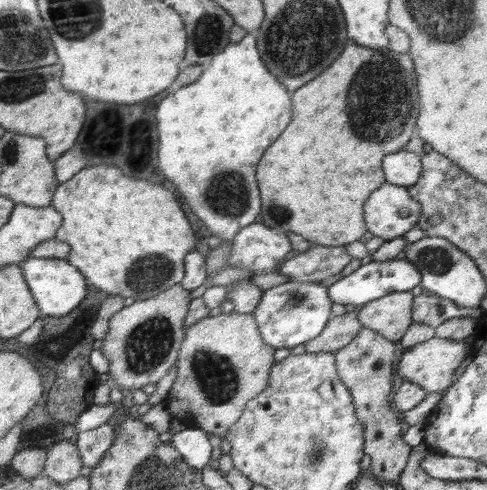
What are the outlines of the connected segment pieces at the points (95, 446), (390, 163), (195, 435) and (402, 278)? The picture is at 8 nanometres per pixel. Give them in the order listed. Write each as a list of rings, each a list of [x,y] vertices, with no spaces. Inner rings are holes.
[[[110,419],[96,429],[79,433],[78,438],[76,438],[76,445],[78,449],[81,449],[85,466],[94,468],[115,441],[116,425],[109,421]]]
[[[396,152],[384,158],[384,173],[386,182],[390,184],[412,186],[421,178],[423,164],[420,164],[420,154],[414,152]]]
[[[187,426],[180,432],[171,432],[172,438],[169,442],[181,453],[186,464],[199,471],[210,464],[210,452],[213,448],[206,431]]]
[[[396,257],[386,262],[372,260],[366,265],[361,265],[356,271],[346,277],[334,282],[329,286],[330,300],[338,304],[365,305],[368,302],[386,297],[394,292],[412,291],[415,286],[421,283],[421,272],[416,266],[406,259]]]

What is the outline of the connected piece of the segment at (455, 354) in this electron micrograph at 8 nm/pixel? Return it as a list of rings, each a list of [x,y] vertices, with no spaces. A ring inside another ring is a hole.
[[[432,337],[426,342],[414,345],[404,351],[398,361],[398,374],[401,381],[408,381],[420,385],[427,393],[445,391],[450,386],[450,376],[460,366],[460,362],[467,358],[465,341],[448,340]]]

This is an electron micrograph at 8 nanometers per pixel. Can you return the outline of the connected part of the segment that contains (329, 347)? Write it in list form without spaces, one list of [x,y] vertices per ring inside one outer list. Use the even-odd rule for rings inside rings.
[[[346,312],[343,315],[334,317],[325,326],[316,339],[304,343],[305,352],[336,352],[344,345],[347,345],[356,333],[364,327],[358,320],[357,312]]]

